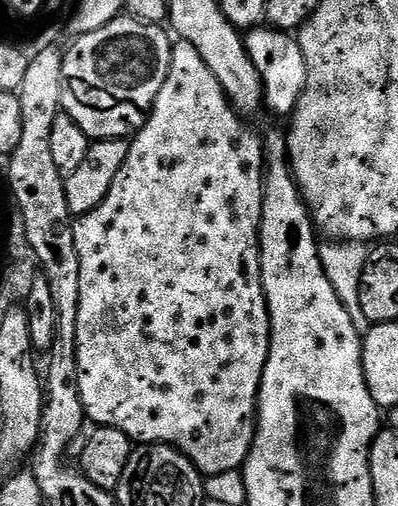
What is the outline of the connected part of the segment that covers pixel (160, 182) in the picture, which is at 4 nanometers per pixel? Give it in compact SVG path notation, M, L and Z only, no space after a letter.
M178 40L170 50L168 78L156 94L146 125L132 138L128 158L108 190L108 198L88 214L73 221L76 254L80 258L80 306L76 310L76 366L78 393L87 421L101 427L114 427L139 445L165 444L178 449L193 462L203 477L236 472L246 463L254 441L258 414L258 391L264 366L270 353L270 315L262 285L258 231L262 225L262 185L264 157L261 135L257 136L242 120L224 94L216 74L204 66L204 58L196 54L196 46Z

